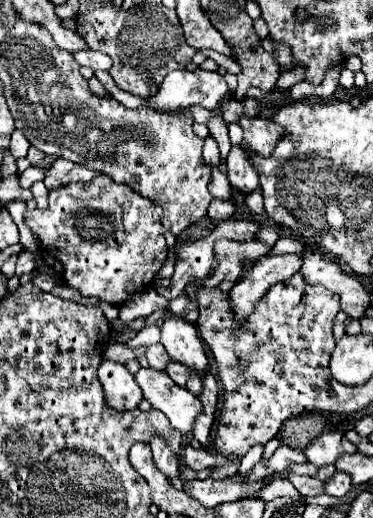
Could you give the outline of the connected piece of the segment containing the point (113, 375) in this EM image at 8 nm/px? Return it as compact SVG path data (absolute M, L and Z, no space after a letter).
M102 361L102 383L110 383L110 395L116 395L116 411L132 411L140 405L140 387L136 385L134 375L122 363Z

